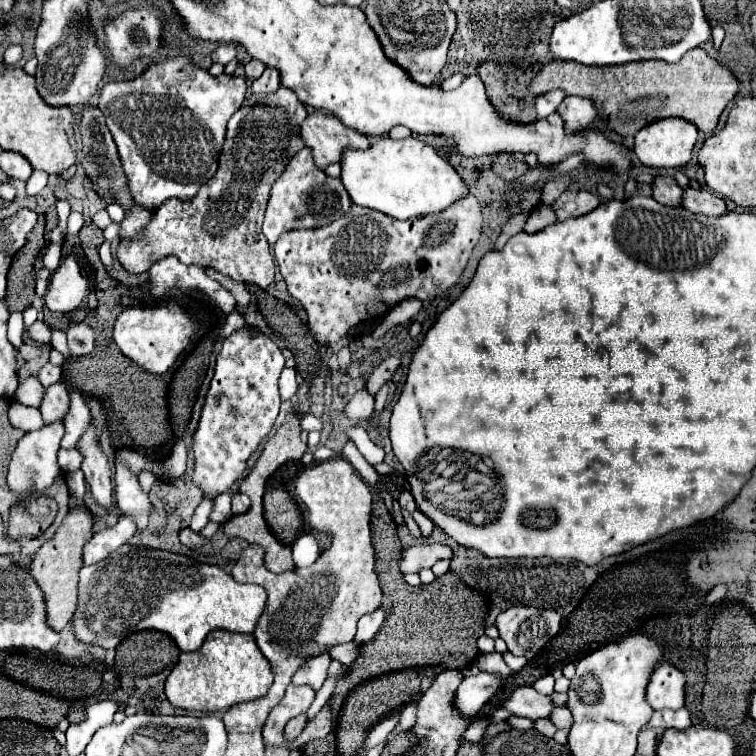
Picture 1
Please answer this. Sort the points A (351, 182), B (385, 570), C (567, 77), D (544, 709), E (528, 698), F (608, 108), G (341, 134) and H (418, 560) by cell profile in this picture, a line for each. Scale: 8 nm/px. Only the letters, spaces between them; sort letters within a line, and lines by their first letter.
A
B
C F
D E
G
H

